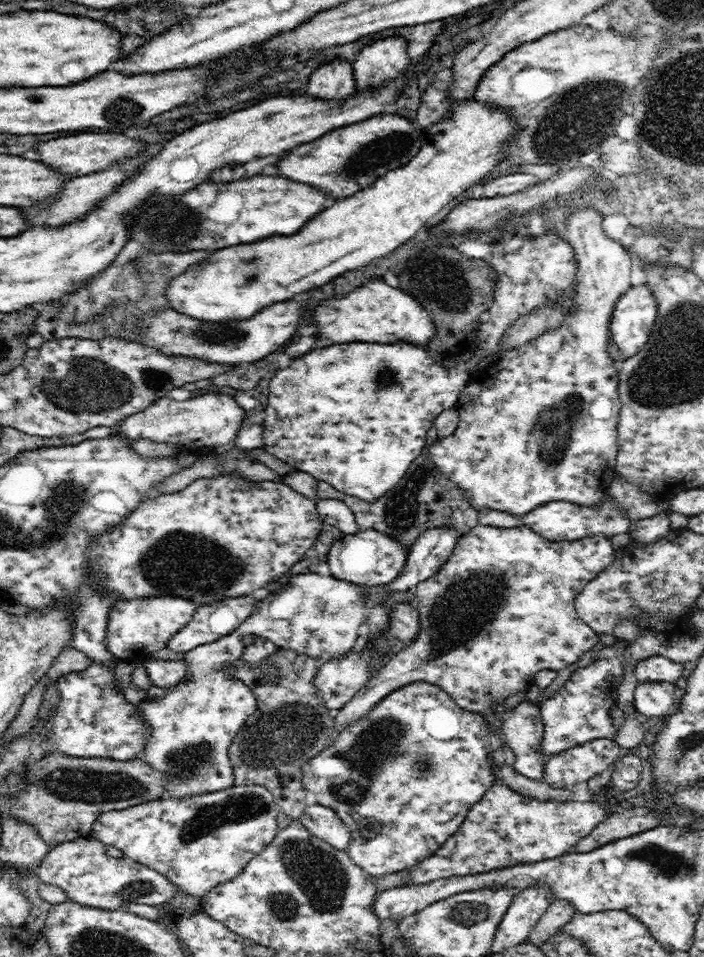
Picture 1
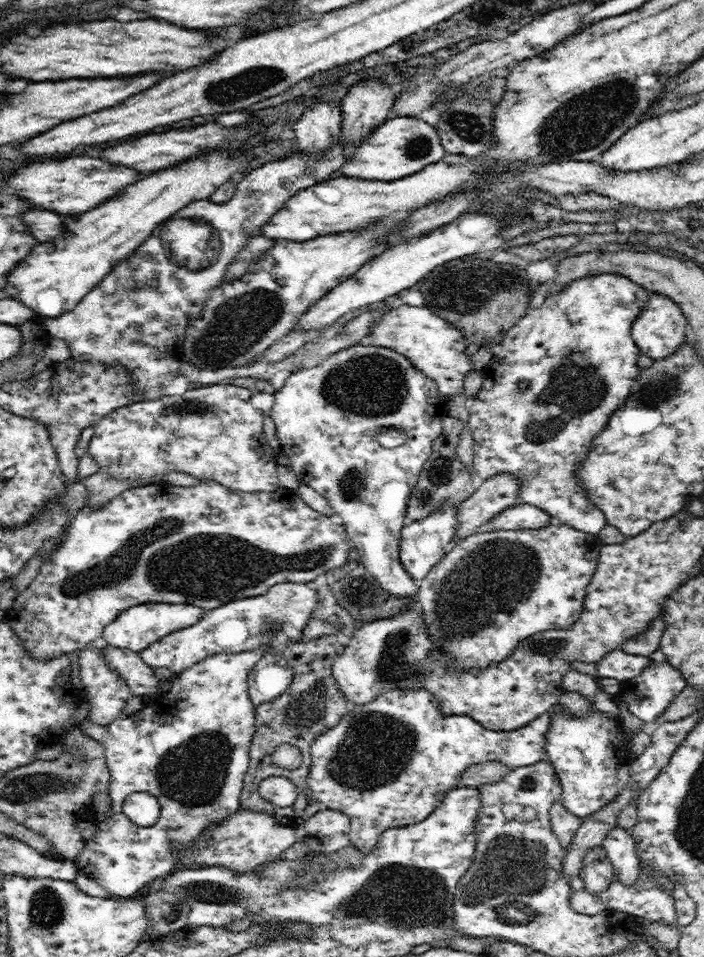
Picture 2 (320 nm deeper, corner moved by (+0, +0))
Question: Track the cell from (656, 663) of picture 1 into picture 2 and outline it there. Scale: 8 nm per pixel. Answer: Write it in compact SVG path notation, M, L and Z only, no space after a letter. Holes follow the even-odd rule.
M617 648L609 652L597 662L597 671L602 678L616 678L623 682L638 676L650 663L648 656L628 654L628 652Z

